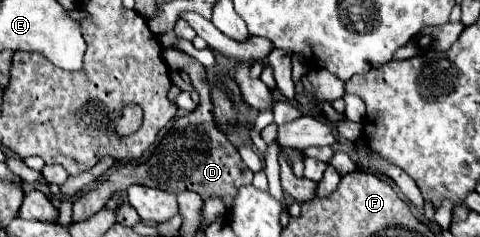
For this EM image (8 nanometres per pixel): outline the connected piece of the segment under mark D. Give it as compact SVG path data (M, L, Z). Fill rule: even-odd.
M165 49L163 59L167 61L169 67L177 67L179 71L189 73L191 85L195 87L195 91L201 97L197 111L189 113L185 117L179 117L175 121L175 127L171 127L163 137L165 147L155 149L147 163L119 165L113 169L109 179L105 179L97 185L97 189L75 199L73 221L87 221L89 217L93 217L97 211L101 211L107 205L107 201L113 197L113 193L125 191L133 183L143 183L147 187L157 187L157 189L163 189L169 193L189 189L189 191L197 191L203 199L207 199L211 195L219 195L219 197L223 197L225 205L229 207L231 197L237 193L239 185L249 185L253 181L253 171L249 171L249 167L241 161L233 143L213 123L213 103L211 103L211 85L207 81L207 69L195 57L185 55L183 51L177 51L177 49Z

